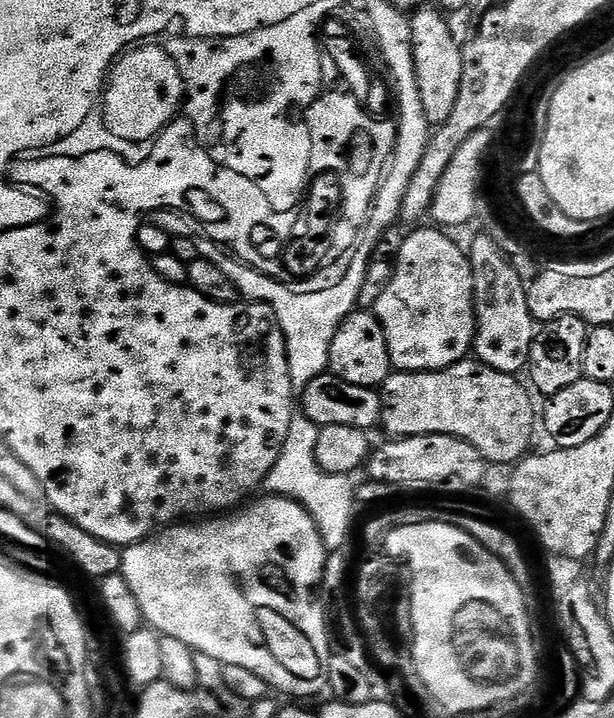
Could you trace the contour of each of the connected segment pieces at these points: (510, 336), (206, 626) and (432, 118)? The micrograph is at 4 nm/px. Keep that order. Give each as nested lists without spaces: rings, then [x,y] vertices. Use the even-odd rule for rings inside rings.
[[[491,235],[474,237],[466,251],[474,274],[475,359],[499,372],[523,373],[538,331],[537,321],[530,314],[525,281],[514,271],[512,263],[504,257],[504,251],[494,243]]]
[[[264,494],[261,500],[255,500],[227,514],[216,514],[199,522],[173,523],[138,544],[127,545],[122,552],[122,574],[130,590],[134,590],[134,598],[138,598],[138,606],[142,610],[147,627],[155,630],[160,636],[179,638],[180,641],[186,642],[186,646],[190,646],[193,652],[210,654],[210,658],[218,658],[222,665],[243,666],[265,680],[269,689],[276,691],[277,688],[288,696],[312,696],[320,691],[323,693],[326,688],[328,657],[332,655],[332,648],[328,644],[326,608],[325,605],[320,605],[320,596],[316,593],[316,587],[319,589],[324,579],[324,543],[318,534],[314,518],[310,518],[310,514],[298,502],[271,494]]]
[[[421,6],[411,13],[412,61],[414,78],[418,86],[418,98],[422,102],[429,125],[439,126],[450,118],[458,90],[462,87],[461,41],[448,25],[449,17],[439,7]]]

